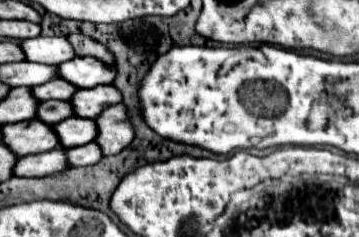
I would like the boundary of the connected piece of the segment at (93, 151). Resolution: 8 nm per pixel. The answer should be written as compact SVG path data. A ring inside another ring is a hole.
M92 142L90 144L84 144L84 146L78 146L78 148L68 148L66 150L68 154L68 164L74 168L74 166L88 166L88 164L96 164L100 160L100 150L98 146L94 146Z

